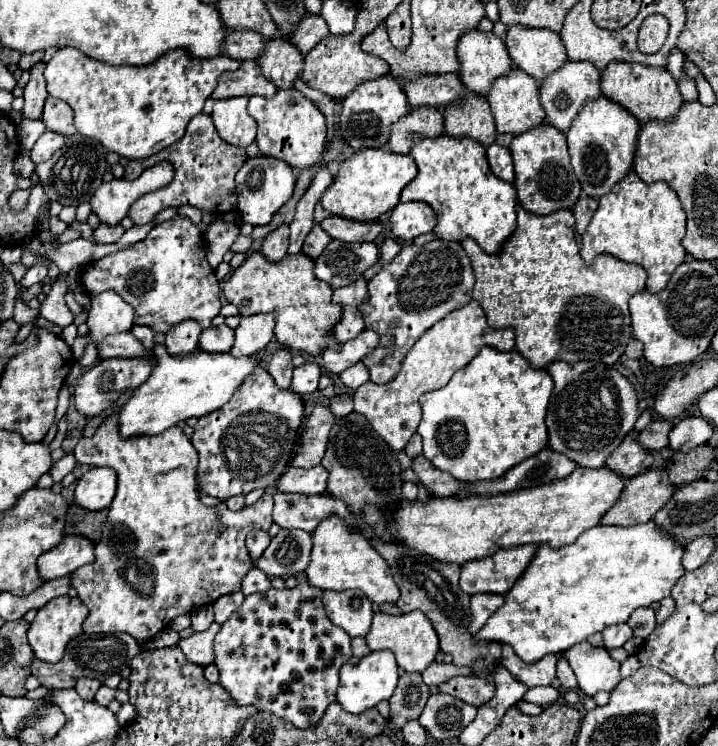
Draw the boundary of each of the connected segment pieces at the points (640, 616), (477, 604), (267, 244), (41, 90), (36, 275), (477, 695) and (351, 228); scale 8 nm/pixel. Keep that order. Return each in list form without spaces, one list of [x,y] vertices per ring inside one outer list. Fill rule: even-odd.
[[[638,608],[628,618],[628,626],[634,630],[634,636],[648,638],[648,634],[656,628],[656,612],[652,608]]]
[[[474,594],[472,602],[470,602],[470,614],[472,620],[468,624],[468,632],[476,634],[486,620],[504,604],[504,596],[502,594]]]
[[[286,224],[276,228],[274,232],[270,232],[262,242],[262,248],[260,248],[262,256],[270,262],[280,262],[288,250],[288,234],[290,234],[290,230]]]
[[[42,62],[36,64],[30,70],[30,74],[32,74],[30,82],[24,88],[24,108],[22,108],[22,114],[24,114],[24,118],[30,118],[30,120],[40,120],[44,102],[48,98],[42,70],[44,70],[44,64]]]
[[[40,262],[40,264],[34,264],[32,268],[28,268],[24,280],[22,280],[22,286],[28,288],[28,286],[34,286],[38,282],[44,282],[48,276],[48,264],[46,262]]]
[[[454,676],[438,686],[442,694],[456,696],[458,700],[472,704],[472,706],[482,706],[494,696],[494,684],[488,678],[478,678],[478,676]]]
[[[330,216],[320,226],[330,238],[342,242],[374,242],[382,232],[382,222],[352,222],[340,216]]]

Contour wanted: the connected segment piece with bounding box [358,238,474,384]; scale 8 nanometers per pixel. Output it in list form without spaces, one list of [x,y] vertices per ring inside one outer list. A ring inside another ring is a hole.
[[[432,240],[424,246],[404,244],[400,254],[368,282],[368,300],[358,308],[366,322],[380,334],[378,350],[370,352],[362,362],[370,370],[370,380],[376,384],[388,384],[400,372],[400,364],[416,340],[442,320],[452,310],[466,306],[472,300],[474,272],[470,260],[458,242]],[[394,344],[390,350],[388,346]]]

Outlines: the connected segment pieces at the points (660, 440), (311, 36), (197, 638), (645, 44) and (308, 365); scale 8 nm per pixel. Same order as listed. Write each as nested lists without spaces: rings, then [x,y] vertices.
[[[652,420],[640,434],[638,442],[648,450],[662,450],[668,446],[668,432],[672,430],[672,424],[668,420]]]
[[[308,14],[300,24],[298,28],[294,30],[292,34],[292,44],[296,48],[300,48],[302,54],[308,54],[308,50],[312,50],[312,46],[316,46],[320,40],[324,40],[326,36],[330,34],[328,30],[328,24],[324,22],[322,16],[314,16],[314,14]]]
[[[214,622],[208,630],[192,634],[190,638],[182,640],[178,646],[186,654],[186,658],[198,666],[208,666],[214,662],[214,636],[220,626]]]
[[[658,14],[658,16],[648,16],[642,22],[640,34],[638,34],[638,50],[642,54],[654,54],[662,48],[662,44],[666,42],[668,36],[668,20]]]
[[[304,362],[302,366],[294,368],[290,390],[296,394],[310,394],[318,388],[318,380],[320,380],[320,366],[316,362]]]

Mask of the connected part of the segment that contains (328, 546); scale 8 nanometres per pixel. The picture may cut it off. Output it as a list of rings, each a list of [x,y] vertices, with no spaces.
[[[332,516],[320,522],[320,526],[312,534],[312,556],[306,568],[308,582],[320,590],[362,590],[374,604],[396,604],[400,598],[400,590],[390,574],[386,560],[370,546],[370,542],[356,530],[348,528],[342,518]]]

